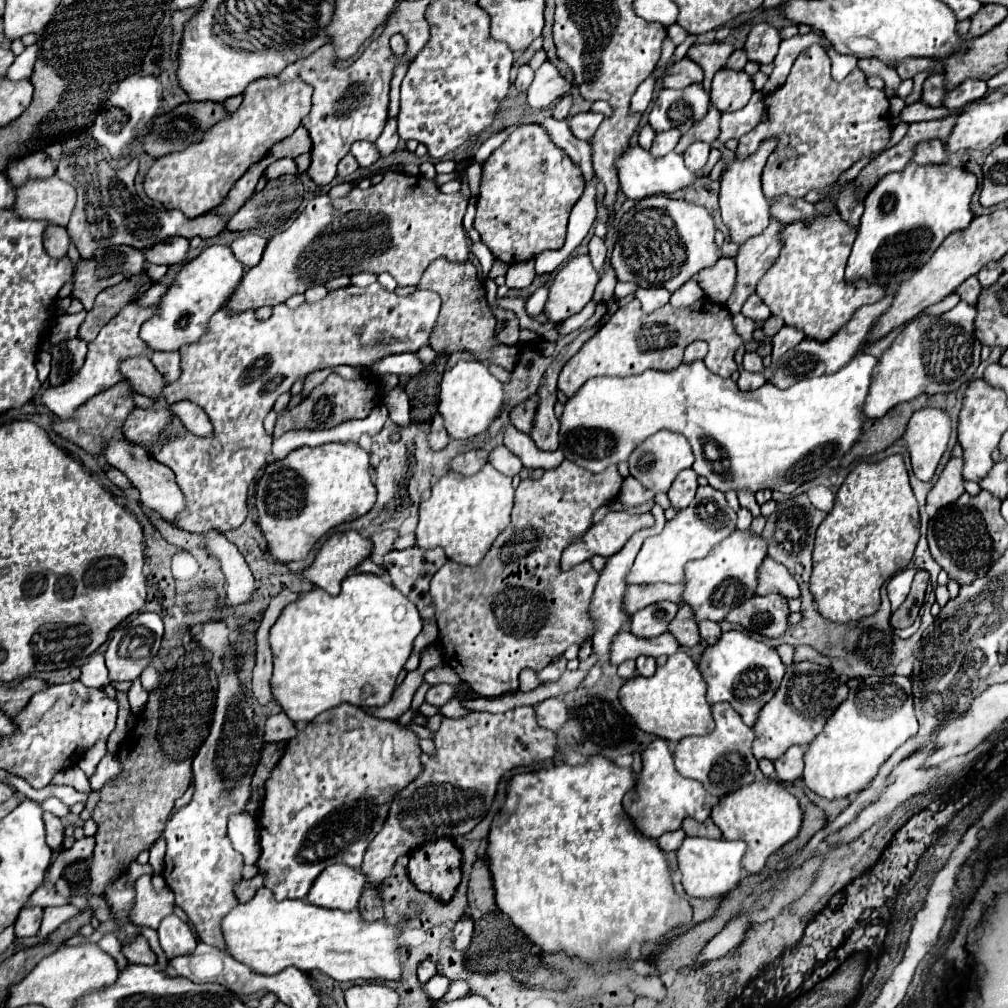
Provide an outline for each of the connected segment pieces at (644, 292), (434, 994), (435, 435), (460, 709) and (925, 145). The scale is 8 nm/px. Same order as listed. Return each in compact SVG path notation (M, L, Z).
M638 289L636 291L636 299L640 299L640 303L642 303L642 309L646 311L646 313L652 313L654 309L658 309L658 307L662 307L662 305L666 305L668 303L668 299L670 299L670 291L666 291L666 289Z
M436 975L434 979L430 979L426 985L424 985L424 993L428 995L430 1001L438 1001L446 991L448 991L448 985L450 981L444 977L444 975Z
M436 415L432 419L430 433L428 433L428 443L430 443L430 449L434 449L434 451L440 451L440 449L444 449L448 445L448 433L446 433L446 429L442 425L440 415Z
M455 697L440 707L440 713L446 717L458 718L470 713L470 711L463 706L463 700Z
M938 139L932 141L922 141L914 147L914 161L918 165L928 165L928 163L948 163L944 143Z

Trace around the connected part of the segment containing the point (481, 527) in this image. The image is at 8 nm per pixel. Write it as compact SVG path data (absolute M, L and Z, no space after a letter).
M490 463L484 465L476 475L470 475L470 477L450 471L432 487L430 497L420 503L420 523L416 529L416 545L420 549L442 547L450 561L456 561L462 565L478 565L482 561L482 557L488 553L494 539L506 529L506 525L510 521L512 505L514 505L512 477L502 475Z

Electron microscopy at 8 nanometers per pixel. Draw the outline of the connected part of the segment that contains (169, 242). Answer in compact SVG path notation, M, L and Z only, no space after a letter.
M168 237L164 241L158 241L154 247L144 249L144 259L148 263L172 265L172 263L180 263L186 257L188 249L190 249L188 239L184 239L184 237Z

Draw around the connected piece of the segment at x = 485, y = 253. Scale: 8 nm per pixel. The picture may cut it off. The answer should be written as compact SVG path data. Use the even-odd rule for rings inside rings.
M482 241L473 242L471 250L473 251L477 259L480 259L481 265L483 264L483 267L485 267L483 271L483 277L485 277L488 271L491 269L492 263L494 263L495 261L494 256L492 255L488 247L484 243L482 243ZM481 259L483 259L483 261ZM490 259L491 259L491 267L490 267Z

